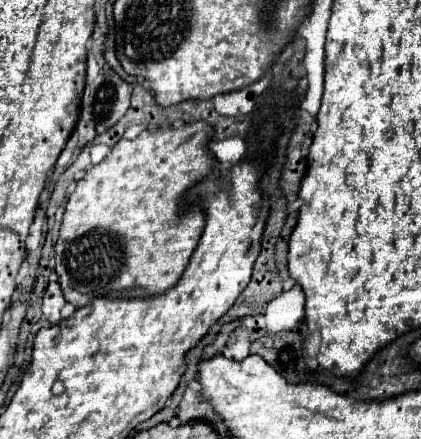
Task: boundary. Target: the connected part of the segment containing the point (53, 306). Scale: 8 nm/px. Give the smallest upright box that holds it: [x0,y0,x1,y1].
[43,282,65,324]

